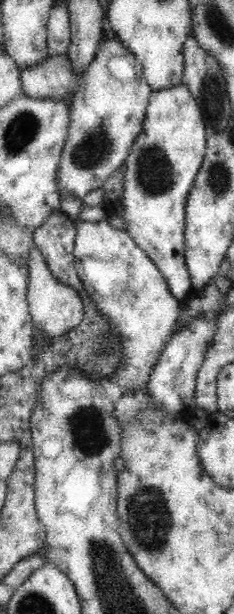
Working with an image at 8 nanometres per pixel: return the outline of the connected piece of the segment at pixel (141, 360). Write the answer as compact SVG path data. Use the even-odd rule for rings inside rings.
M106 218L100 222L78 219L75 221L75 226L74 268L82 279L86 293L98 304L102 315L108 320L112 335L118 335L124 343L122 366L118 366L116 374L112 374L108 380L124 388L122 395L132 393L136 389L146 389L151 368L156 364L160 353L172 337L173 328L181 311L181 301L172 295L156 263L136 244L126 230L112 227Z

